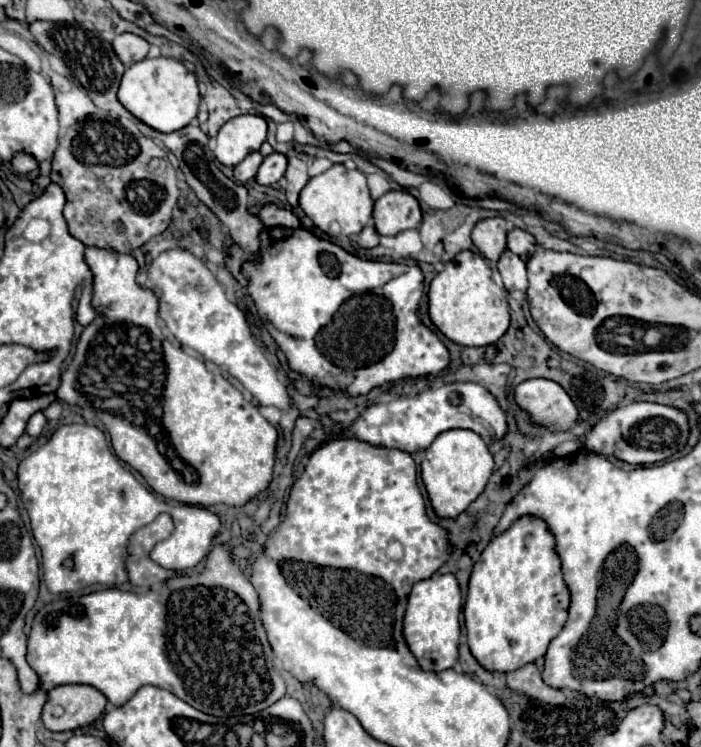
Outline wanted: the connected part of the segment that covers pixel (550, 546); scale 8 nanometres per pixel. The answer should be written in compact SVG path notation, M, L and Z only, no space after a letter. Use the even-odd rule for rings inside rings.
M520 516L506 532L492 538L492 542L484 548L480 560L474 564L464 606L464 622L468 632L468 646L474 658L484 664L484 668L512 672L534 662L536 658L546 654L550 640L566 624L570 592L564 584L561 562L554 544L554 536L544 520L536 516Z

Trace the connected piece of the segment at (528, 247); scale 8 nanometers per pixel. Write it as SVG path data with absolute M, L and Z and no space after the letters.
M514 228L512 232L508 232L508 250L518 254L522 260L528 260L536 252L534 236L528 234L526 230Z

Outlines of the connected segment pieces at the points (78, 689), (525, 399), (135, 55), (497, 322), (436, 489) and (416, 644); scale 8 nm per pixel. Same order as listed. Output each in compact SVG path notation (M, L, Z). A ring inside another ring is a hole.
M66 684L48 692L48 700L42 712L42 722L48 730L76 730L92 724L106 710L106 696L94 686ZM62 708L62 714L56 710Z
M532 378L514 388L514 400L516 404L530 414L532 424L540 424L550 432L566 432L578 424L578 410L572 404L570 396L564 392L564 388L552 380L544 378Z
M118 34L114 38L112 46L114 46L114 52L118 54L118 58L122 60L122 64L126 68L130 68L134 62L144 60L148 50L150 50L150 44L136 34Z
M464 250L456 254L442 272L436 274L436 278L430 282L428 290L428 304L430 304L430 320L432 324L452 342L460 346L490 346L494 344L510 326L510 306L506 300L504 288L500 288L494 278L490 266L484 262L480 254L474 254L470 250Z
M448 430L442 432L430 448L426 448L422 460L422 480L426 484L432 508L442 518L456 518L474 502L486 488L494 468L494 458L486 442L472 430Z
M436 574L414 584L404 614L404 638L424 670L448 670L458 660L462 592L454 574Z

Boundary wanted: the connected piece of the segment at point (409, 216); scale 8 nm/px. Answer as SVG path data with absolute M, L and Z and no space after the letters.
M390 190L374 204L376 230L382 236L396 236L410 228L420 228L422 210L418 200L406 190Z

